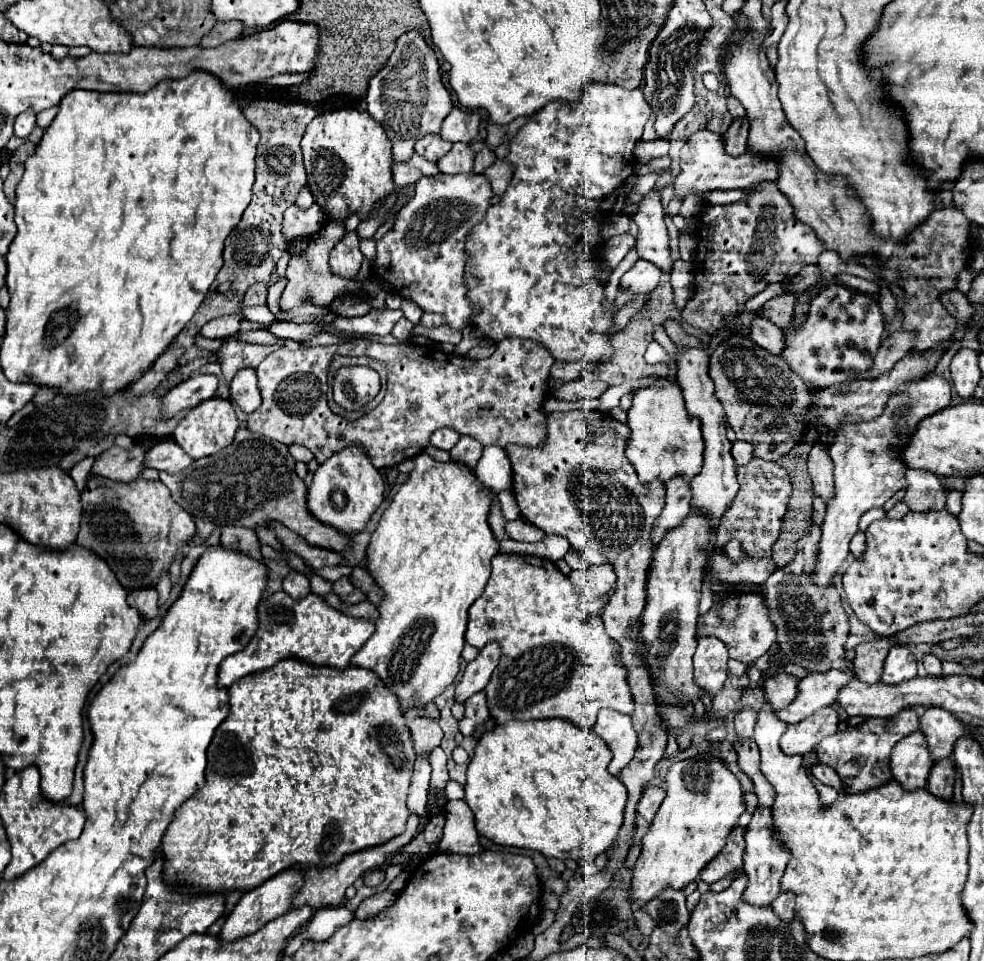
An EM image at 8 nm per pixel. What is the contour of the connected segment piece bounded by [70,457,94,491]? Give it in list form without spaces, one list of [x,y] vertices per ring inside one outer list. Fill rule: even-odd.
[[[88,457],[88,459],[80,461],[80,463],[70,471],[70,477],[74,479],[78,491],[80,491],[82,487],[86,487],[86,481],[88,481],[88,477],[90,477],[90,469],[92,469],[92,463],[94,463],[94,459]]]

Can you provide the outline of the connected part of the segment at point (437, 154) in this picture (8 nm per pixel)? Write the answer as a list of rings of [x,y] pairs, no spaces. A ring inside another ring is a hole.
[[[426,135],[420,141],[416,141],[416,153],[426,157],[432,163],[436,163],[442,155],[446,155],[450,151],[450,147],[452,147],[452,143],[442,141],[440,135]]]

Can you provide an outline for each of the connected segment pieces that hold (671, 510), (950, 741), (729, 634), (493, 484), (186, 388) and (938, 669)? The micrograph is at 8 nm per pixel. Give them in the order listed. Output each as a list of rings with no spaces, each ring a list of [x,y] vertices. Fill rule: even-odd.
[[[674,477],[666,483],[666,505],[654,523],[652,541],[658,545],[668,529],[678,527],[684,517],[690,513],[690,485],[682,477]]]
[[[930,707],[920,717],[920,731],[926,737],[928,751],[934,763],[952,755],[954,741],[966,733],[966,727],[946,709]]]
[[[740,591],[726,597],[720,605],[716,605],[714,609],[710,609],[706,615],[698,619],[698,635],[720,637],[726,643],[730,657],[744,663],[752,663],[758,657],[766,655],[768,651],[772,651],[776,643],[776,629],[768,619],[768,611],[764,607],[762,595],[746,595]]]
[[[484,447],[484,453],[474,469],[478,483],[492,493],[500,493],[512,487],[512,467],[502,447]]]
[[[198,375],[194,379],[186,379],[182,385],[166,393],[166,417],[176,417],[180,411],[188,411],[204,399],[214,397],[216,387],[218,379],[214,375]]]
[[[924,655],[924,669],[928,671],[928,675],[932,675],[932,677],[940,677],[942,675],[942,663],[940,663],[940,659],[938,657],[934,657],[934,655]]]

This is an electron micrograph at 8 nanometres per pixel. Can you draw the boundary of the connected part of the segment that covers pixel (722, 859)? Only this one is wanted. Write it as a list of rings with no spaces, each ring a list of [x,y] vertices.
[[[736,827],[730,831],[730,837],[726,839],[726,845],[718,857],[714,857],[706,869],[702,869],[700,879],[708,885],[720,881],[726,875],[742,873],[742,855],[745,851],[744,828]]]

